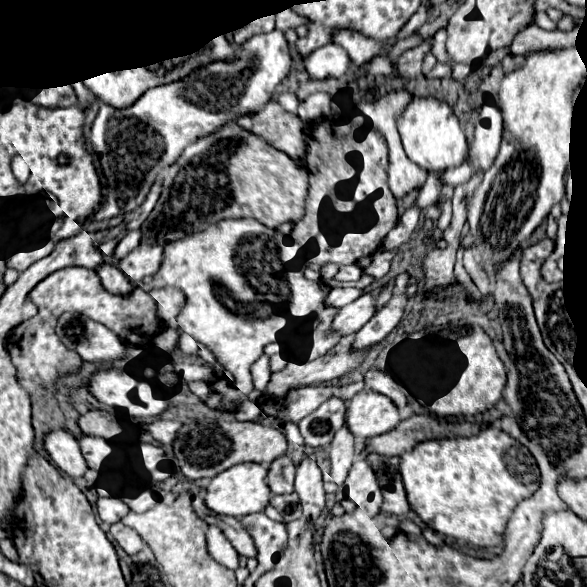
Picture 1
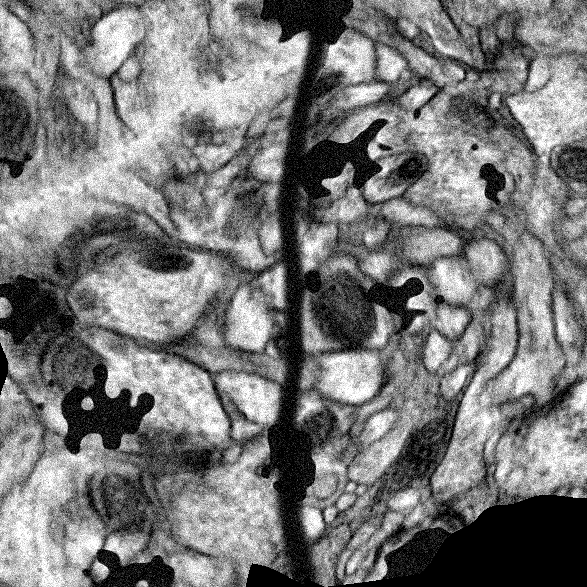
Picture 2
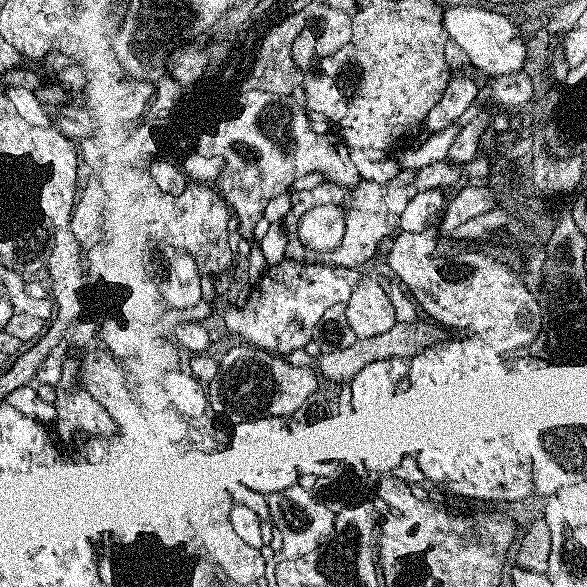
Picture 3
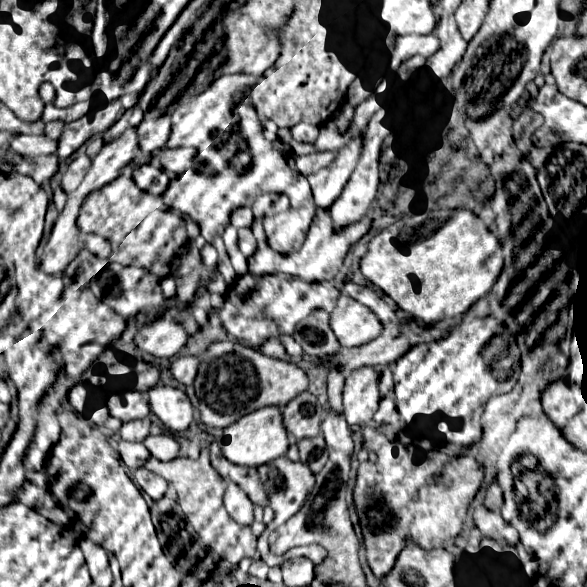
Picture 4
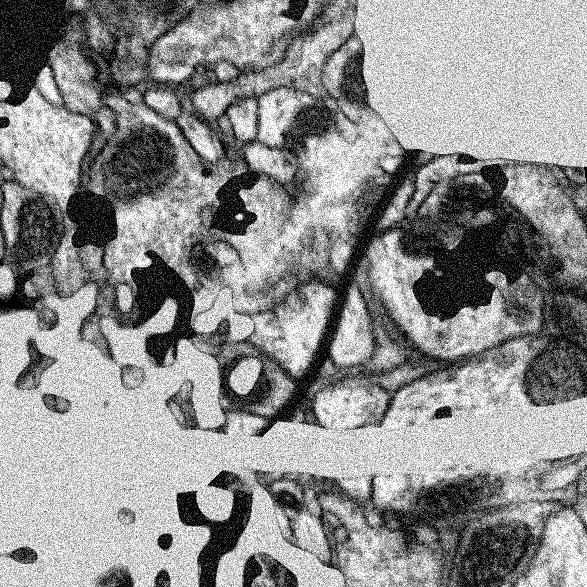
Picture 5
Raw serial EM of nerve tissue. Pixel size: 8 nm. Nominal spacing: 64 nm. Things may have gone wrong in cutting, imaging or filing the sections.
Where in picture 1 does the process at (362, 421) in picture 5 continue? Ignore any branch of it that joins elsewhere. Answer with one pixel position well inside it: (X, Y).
(361, 492)

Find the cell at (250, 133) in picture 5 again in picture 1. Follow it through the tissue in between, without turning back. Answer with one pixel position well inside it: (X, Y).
(143, 261)

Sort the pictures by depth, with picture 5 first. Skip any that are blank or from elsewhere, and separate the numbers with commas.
5, 2, 3, 4, 1

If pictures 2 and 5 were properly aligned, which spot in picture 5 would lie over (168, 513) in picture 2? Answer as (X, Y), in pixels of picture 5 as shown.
(446, 570)

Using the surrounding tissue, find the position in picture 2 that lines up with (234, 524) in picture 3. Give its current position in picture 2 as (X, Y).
(382, 430)

